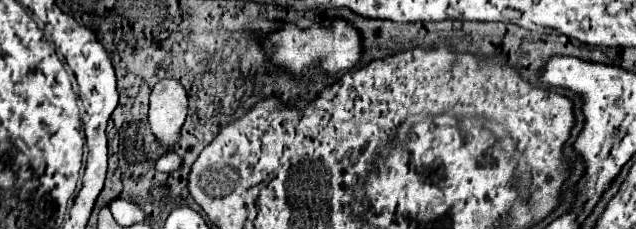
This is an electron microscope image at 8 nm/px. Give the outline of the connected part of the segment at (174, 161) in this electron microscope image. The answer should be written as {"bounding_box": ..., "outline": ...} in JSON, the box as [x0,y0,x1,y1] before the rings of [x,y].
{"bounding_box":[156,150,182,174],"outline":[[[166,150],[160,158],[158,158],[158,162],[156,162],[156,170],[162,170],[162,172],[166,172],[166,174],[170,174],[170,172],[176,172],[176,170],[180,170],[182,168],[182,156],[180,154],[176,154],[174,150]]]}

